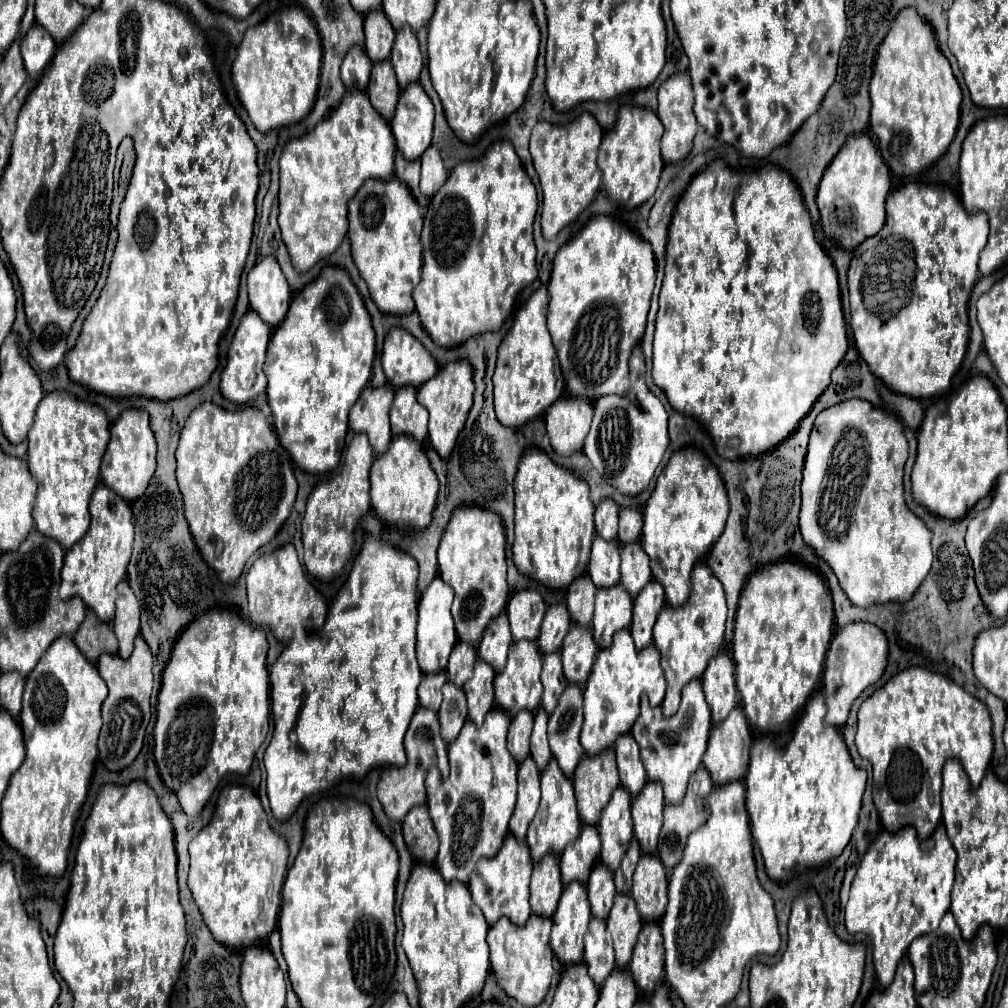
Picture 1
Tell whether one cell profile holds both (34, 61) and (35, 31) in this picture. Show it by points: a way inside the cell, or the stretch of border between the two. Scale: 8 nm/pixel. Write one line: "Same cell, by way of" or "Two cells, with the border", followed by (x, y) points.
Same cell, by way of (30, 46)

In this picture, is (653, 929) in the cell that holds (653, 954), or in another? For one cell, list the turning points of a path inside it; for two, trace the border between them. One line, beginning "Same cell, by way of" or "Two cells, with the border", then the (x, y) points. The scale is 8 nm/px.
Same cell, by way of (650, 943)

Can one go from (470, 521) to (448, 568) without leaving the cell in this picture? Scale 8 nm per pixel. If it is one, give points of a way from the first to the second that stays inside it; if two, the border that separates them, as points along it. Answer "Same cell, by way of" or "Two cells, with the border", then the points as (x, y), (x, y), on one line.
Same cell, by way of (452, 568)

